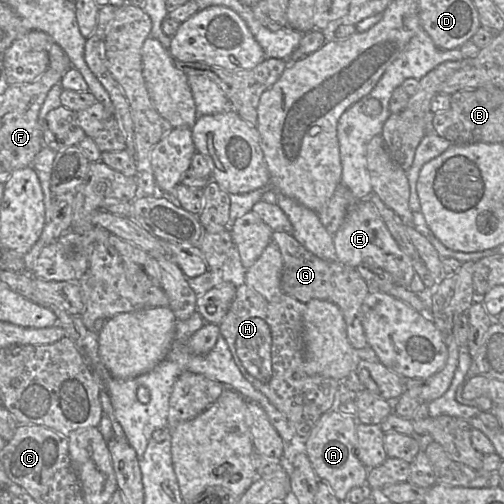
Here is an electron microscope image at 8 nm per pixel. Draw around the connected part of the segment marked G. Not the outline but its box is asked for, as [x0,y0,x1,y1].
[272,231,371,349]

